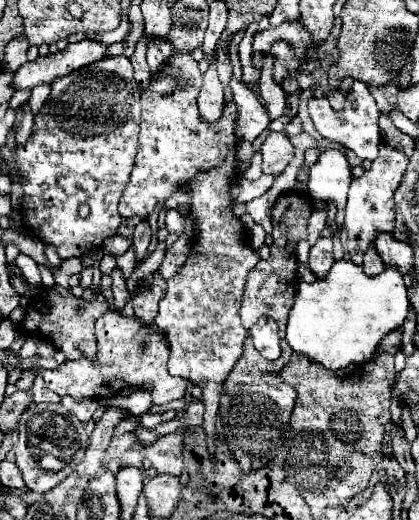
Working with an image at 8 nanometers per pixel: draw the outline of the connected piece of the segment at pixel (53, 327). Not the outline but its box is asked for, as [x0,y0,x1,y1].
[17,287,107,361]

